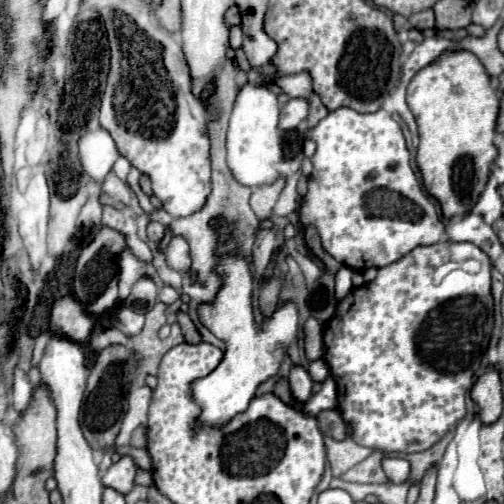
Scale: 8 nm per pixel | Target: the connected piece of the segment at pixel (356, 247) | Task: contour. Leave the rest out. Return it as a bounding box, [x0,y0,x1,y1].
[298,108,444,270]

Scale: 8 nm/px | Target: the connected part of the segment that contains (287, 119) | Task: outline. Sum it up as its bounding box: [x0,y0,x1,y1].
[278,98,308,130]

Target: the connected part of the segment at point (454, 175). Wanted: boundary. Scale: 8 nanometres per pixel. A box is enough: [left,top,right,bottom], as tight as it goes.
[406,52,498,218]

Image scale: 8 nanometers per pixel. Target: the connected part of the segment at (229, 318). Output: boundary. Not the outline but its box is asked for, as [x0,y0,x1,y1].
[192,240,298,428]

